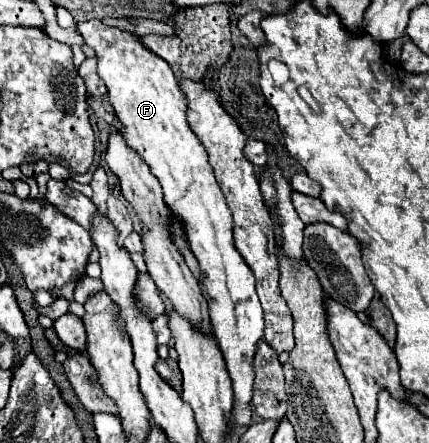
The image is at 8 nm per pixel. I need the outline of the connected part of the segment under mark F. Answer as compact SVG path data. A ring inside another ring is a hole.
M90 19L84 23L78 23L78 31L86 39L86 43L96 51L98 59L98 75L104 79L108 87L108 99L110 105L116 113L116 119L122 123L122 137L126 145L140 155L140 159L150 167L150 173L160 181L162 191L164 191L164 203L168 205L170 213L178 223L182 225L182 231L186 235L186 243L194 257L198 259L200 265L200 289L202 295L208 301L210 307L210 321L214 329L214 337L220 345L220 351L226 359L226 367L232 379L232 389L234 389L234 405L232 405L232 415L230 423L232 425L250 425L252 411L250 411L250 401L252 401L252 383L254 383L254 353L258 341L264 337L264 317L262 317L262 305L258 301L256 289L254 289L254 273L250 267L244 263L242 255L234 247L232 239L232 213L230 207L226 205L226 199L214 179L212 167L208 163L208 153L202 147L200 139L190 131L190 125L186 121L186 95L182 93L170 65L164 59L158 59L158 55L146 51L138 43L138 37L126 31L120 31L116 27L106 27L102 25L100 19Z

